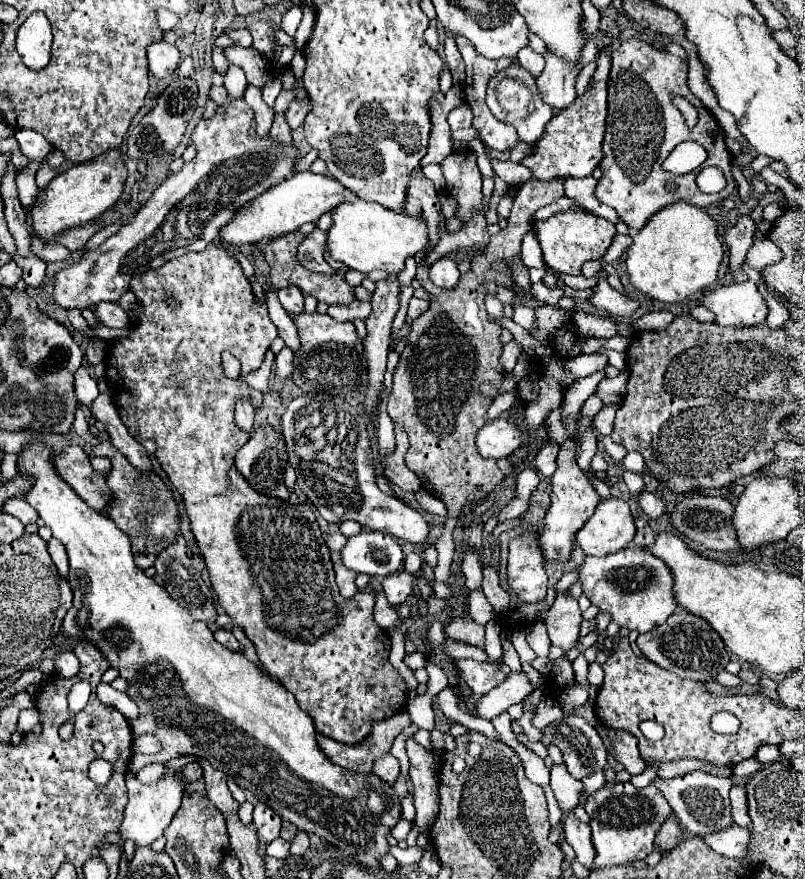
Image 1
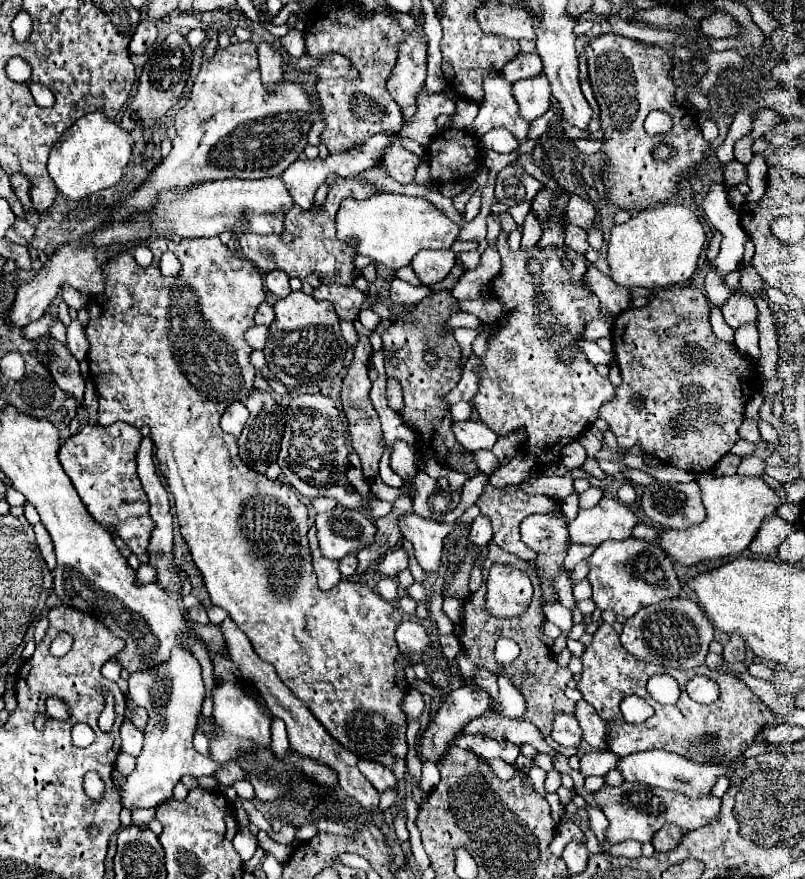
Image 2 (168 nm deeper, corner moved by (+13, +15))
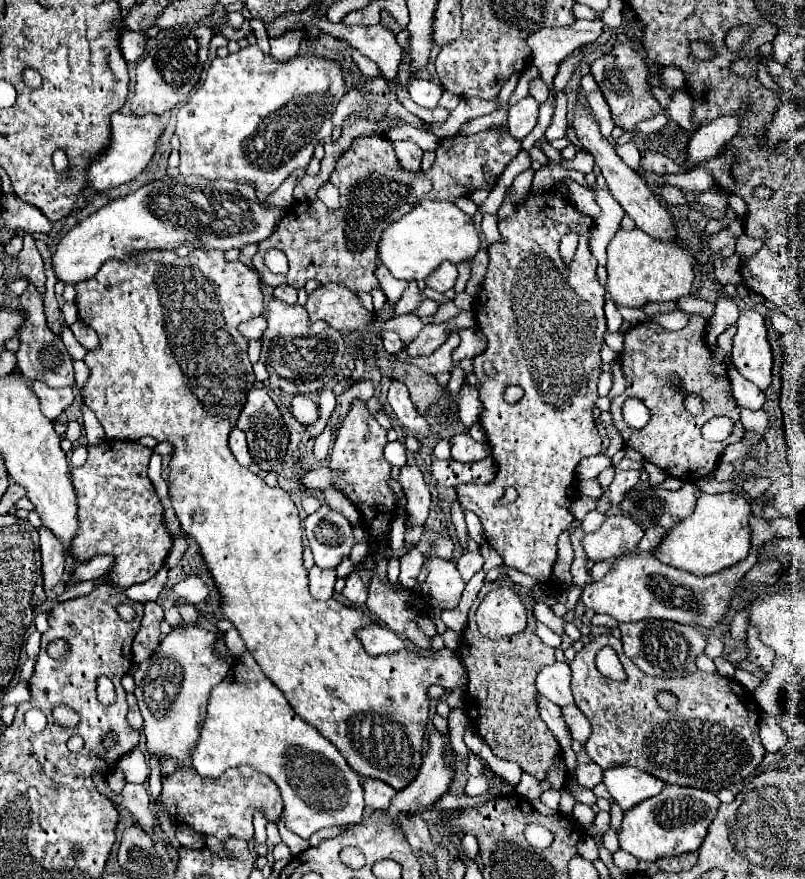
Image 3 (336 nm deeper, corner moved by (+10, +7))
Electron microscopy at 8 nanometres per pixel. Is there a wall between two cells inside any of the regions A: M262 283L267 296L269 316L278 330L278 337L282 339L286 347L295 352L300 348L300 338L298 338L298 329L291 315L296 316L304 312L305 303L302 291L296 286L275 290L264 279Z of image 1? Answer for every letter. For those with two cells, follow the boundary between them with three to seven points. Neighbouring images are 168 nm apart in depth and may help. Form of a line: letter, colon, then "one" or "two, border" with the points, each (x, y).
A: two, border (276, 290), (277, 300), (290, 315)

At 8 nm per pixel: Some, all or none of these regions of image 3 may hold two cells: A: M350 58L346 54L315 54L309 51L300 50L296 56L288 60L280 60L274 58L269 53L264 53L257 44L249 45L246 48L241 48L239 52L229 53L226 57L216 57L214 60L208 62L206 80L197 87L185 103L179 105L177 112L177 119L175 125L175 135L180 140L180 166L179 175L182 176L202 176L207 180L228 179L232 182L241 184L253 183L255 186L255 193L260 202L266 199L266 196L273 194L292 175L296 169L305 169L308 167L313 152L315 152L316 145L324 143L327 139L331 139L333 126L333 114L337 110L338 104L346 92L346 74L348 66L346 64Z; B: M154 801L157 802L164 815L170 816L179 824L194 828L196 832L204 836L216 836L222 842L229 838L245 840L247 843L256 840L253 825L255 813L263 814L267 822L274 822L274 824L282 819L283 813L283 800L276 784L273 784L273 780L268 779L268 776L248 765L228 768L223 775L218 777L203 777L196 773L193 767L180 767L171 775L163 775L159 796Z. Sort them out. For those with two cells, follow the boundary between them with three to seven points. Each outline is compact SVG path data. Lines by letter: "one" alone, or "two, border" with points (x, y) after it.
A: one
B: one

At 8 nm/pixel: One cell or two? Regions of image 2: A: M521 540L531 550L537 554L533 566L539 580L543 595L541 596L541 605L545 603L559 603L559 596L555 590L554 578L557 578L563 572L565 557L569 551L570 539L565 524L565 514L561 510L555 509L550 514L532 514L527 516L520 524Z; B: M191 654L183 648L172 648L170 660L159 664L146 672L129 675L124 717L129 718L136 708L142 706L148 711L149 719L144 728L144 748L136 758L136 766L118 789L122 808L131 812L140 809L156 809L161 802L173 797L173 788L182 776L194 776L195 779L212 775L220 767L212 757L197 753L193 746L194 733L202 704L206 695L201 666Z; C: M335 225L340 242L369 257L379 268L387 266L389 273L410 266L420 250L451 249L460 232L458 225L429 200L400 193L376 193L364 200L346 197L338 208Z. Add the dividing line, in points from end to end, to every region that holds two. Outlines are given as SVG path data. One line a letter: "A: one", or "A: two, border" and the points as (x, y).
A: one
B: one
C: one

